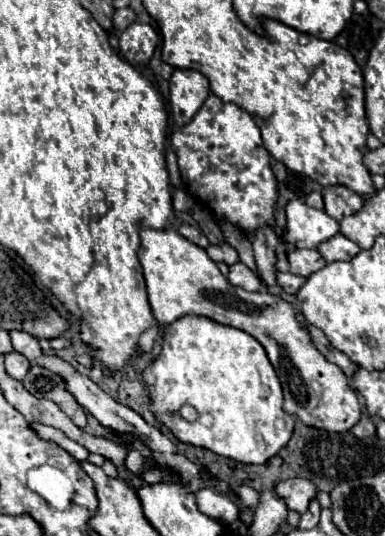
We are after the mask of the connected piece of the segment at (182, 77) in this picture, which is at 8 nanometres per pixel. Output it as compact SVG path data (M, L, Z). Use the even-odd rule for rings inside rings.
M176 69L170 77L170 111L176 125L190 123L204 105L210 87L208 79L194 69Z

